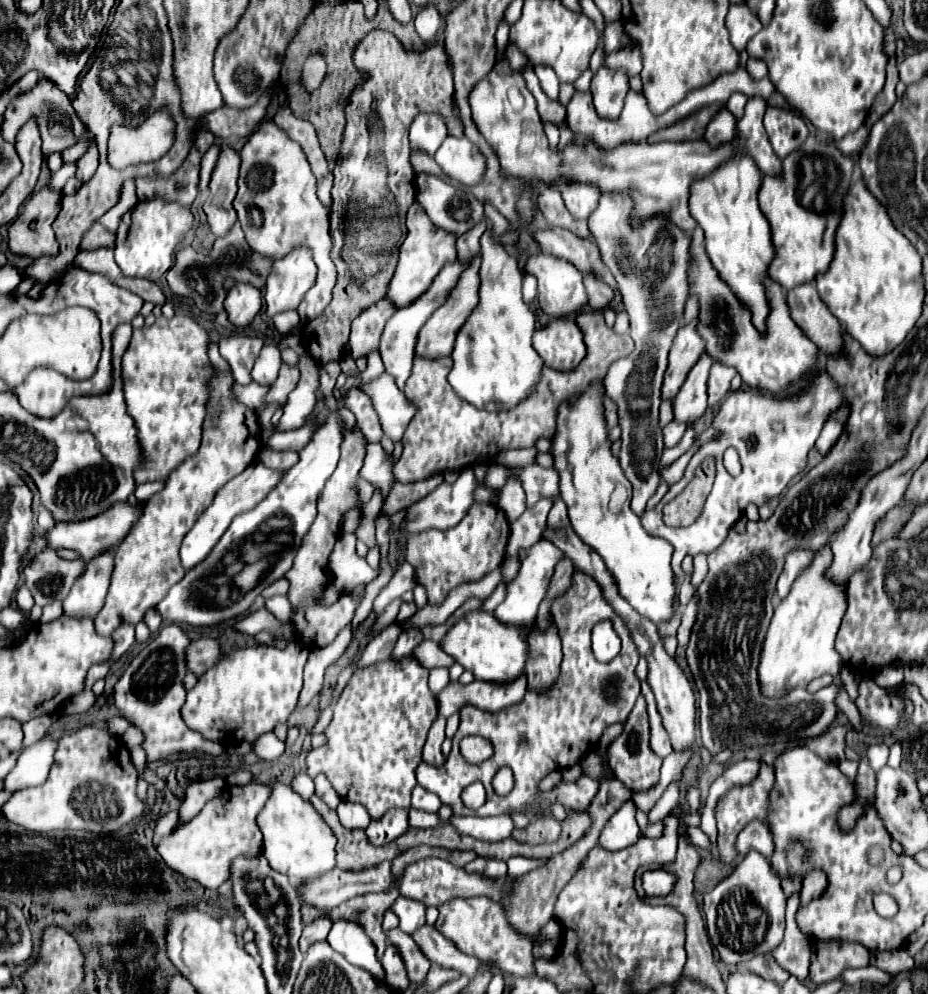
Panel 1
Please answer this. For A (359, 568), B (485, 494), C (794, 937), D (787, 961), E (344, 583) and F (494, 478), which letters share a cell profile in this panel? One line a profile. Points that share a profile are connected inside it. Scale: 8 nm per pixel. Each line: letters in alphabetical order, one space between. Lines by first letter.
A E
B
C D
F

